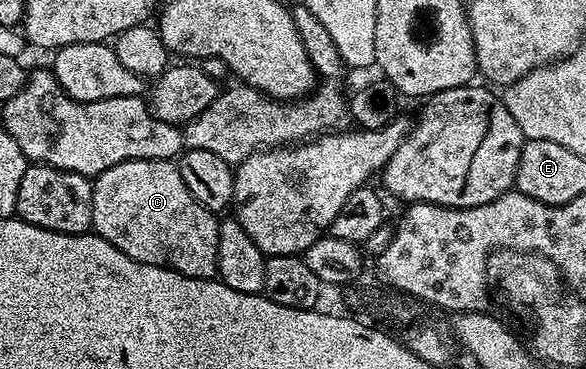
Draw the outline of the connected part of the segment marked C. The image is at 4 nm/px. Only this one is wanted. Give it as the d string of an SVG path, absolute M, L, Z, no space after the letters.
M134 159L113 165L113 169L105 169L94 176L91 196L94 234L133 257L133 261L170 267L194 279L216 278L220 220L189 193L174 162Z

